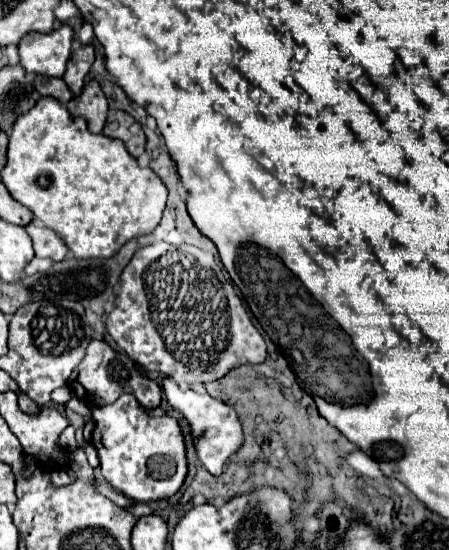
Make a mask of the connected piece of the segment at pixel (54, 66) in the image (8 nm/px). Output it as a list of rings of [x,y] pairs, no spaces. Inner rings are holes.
[[[67,24],[49,34],[29,32],[19,42],[19,62],[27,72],[61,78],[65,74],[67,60],[71,58],[71,40],[73,28]]]

